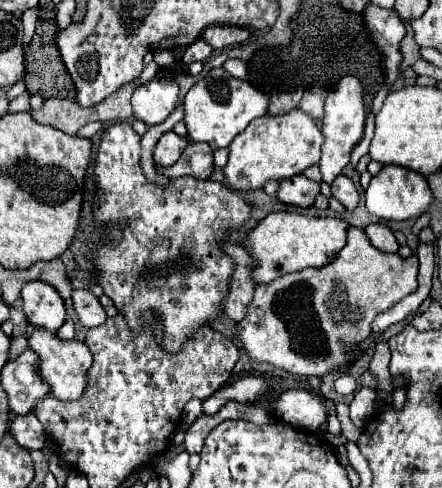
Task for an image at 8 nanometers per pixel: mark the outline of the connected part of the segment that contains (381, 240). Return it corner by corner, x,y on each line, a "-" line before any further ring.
373,223
373,225
369,225
369,227
365,229
365,233
367,233
367,237
371,239
371,243
373,243
375,247
379,247
381,251
385,251
385,253
397,253
399,243
397,243
397,239
393,237
393,233
391,233
391,229
389,229
387,225
383,225
383,223

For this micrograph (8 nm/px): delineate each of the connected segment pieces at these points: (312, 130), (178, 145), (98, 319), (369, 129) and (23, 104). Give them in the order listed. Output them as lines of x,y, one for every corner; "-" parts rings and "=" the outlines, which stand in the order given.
293,109
291,113
273,117
265,115
239,133
235,141
229,147
229,161
225,165
225,183
231,189
237,191
249,191
249,189
259,189
265,185
269,179
287,179
293,175
303,173
307,167
319,163
321,157
321,143
323,143
323,133
317,127
317,121
301,111
=
169,131
159,139
159,143
153,151
153,159
155,159
155,163
159,163
163,167
169,167
179,159
179,155
183,153
183,149
187,145
189,145
187,137
179,137
177,133
=
73,289
71,301
73,301
75,313
79,317
79,323
85,329
97,327
97,325
101,325
107,319
101,303
97,301
97,297
91,291
87,291
87,289
=
369,113
369,115
367,115
367,123
365,123
363,139
355,145
355,149
353,149
353,153
351,153
351,163
353,163
353,165
357,165
357,161
359,161
363,155
369,153
369,145
371,145
371,139
373,139
373,127
375,127
375,123
373,123
373,113
=
25,91
25,93
19,95
17,99
13,99
13,101
9,103
9,111
11,111
11,113
13,113
13,111
29,111
29,109
31,109
31,107
29,107
29,97
31,97
31,95

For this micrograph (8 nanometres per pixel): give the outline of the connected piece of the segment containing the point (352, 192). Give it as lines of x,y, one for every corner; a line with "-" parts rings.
339,175
339,177
331,183
331,191
333,191
333,195
345,205
345,209
353,211
353,209
357,207
357,203
359,203
359,193
357,193
353,181
351,181
347,175

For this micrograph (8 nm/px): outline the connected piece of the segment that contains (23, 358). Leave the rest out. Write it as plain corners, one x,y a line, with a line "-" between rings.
25,349
17,359
7,361
1,371
1,381
9,397
9,407
19,415
33,413
37,401
51,391
41,377
39,355
33,349

